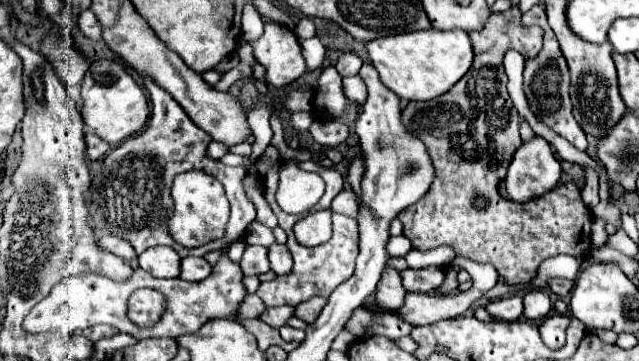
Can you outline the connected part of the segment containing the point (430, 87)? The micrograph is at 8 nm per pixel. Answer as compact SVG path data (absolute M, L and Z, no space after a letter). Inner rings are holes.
M419 30L397 36L383 36L363 44L367 58L381 76L381 82L405 100L433 100L457 84L471 68L473 48L463 30Z

